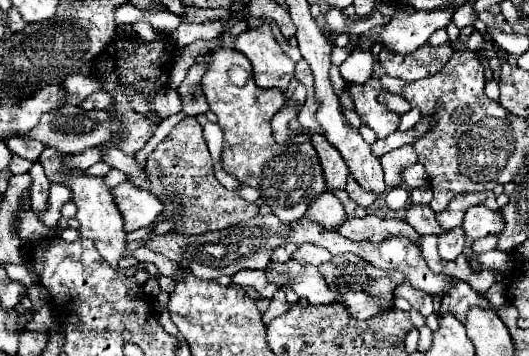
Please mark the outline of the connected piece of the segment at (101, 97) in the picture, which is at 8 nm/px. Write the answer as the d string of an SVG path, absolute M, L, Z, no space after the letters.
M104 89L94 91L92 95L88 95L88 97L80 103L80 107L86 109L86 111L92 111L92 109L104 109L104 111L108 111L108 109L110 109L108 93L104 93Z

